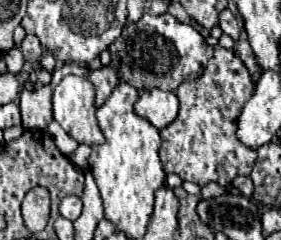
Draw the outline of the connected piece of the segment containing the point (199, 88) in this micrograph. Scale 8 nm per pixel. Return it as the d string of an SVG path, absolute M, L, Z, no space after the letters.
M208 46L206 54L210 60L204 74L196 82L182 82L174 90L180 100L180 112L170 126L160 130L160 160L166 174L178 174L198 186L216 182L226 188L236 176L248 176L256 160L256 150L242 144L236 136L238 114L252 98L254 84L234 52L222 46Z

